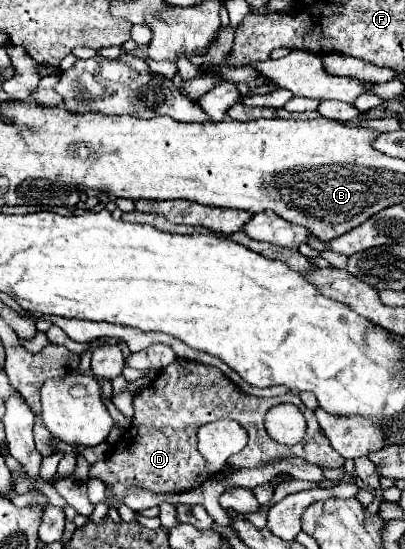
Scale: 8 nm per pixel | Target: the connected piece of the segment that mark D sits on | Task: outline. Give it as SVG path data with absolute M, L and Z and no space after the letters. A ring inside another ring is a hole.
M176 359L166 369L158 373L158 377L140 393L134 395L134 419L130 429L122 435L118 445L114 447L112 455L106 461L94 463L90 467L90 477L102 479L106 485L112 487L116 499L122 503L124 495L132 487L142 487L154 493L170 493L178 489L192 489L196 479L204 473L206 463L196 449L196 431L200 425L232 417L238 419L240 425L246 425L246 431L250 435L248 445L238 453L232 455L230 467L262 467L274 461L280 461L284 457L302 457L308 459L312 465L320 465L336 469L344 465L344 459L332 451L328 439L324 433L320 433L320 425L316 423L316 417L312 411L304 407L298 395L286 393L272 399L260 399L246 395L238 391L238 387L224 377L224 373L218 367L190 361L190 359ZM278 403L294 403L304 413L308 427L310 427L310 441L292 447L276 445L266 429L264 429L264 415L268 409L272 409Z

